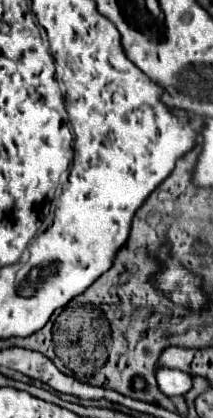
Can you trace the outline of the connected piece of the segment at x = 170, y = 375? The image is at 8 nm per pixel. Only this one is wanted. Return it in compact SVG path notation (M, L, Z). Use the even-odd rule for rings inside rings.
M159 367L157 369L157 383L159 383L159 389L167 397L175 397L175 395L185 395L193 387L193 377L183 371L177 371L177 369Z

